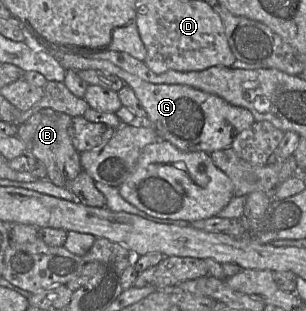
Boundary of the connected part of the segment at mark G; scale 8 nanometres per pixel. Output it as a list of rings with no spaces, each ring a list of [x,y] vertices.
[[[65,54],[58,58],[65,70],[102,70],[119,77],[130,86],[146,111],[146,118],[136,118],[137,125],[149,125],[158,135],[184,152],[203,151],[211,154],[231,147],[236,136],[253,125],[252,113],[243,107],[229,104],[221,97],[186,85],[153,84],[130,74],[108,60]]]

